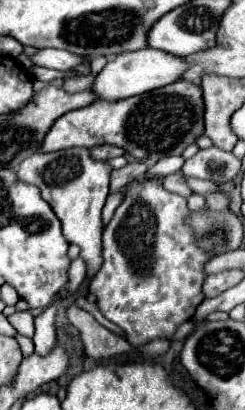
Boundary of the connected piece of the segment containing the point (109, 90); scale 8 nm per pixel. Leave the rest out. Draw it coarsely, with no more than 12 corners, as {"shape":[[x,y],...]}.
{"shape":[[162,50],[120,54],[90,92],[118,102],[172,84],[186,62]]}

